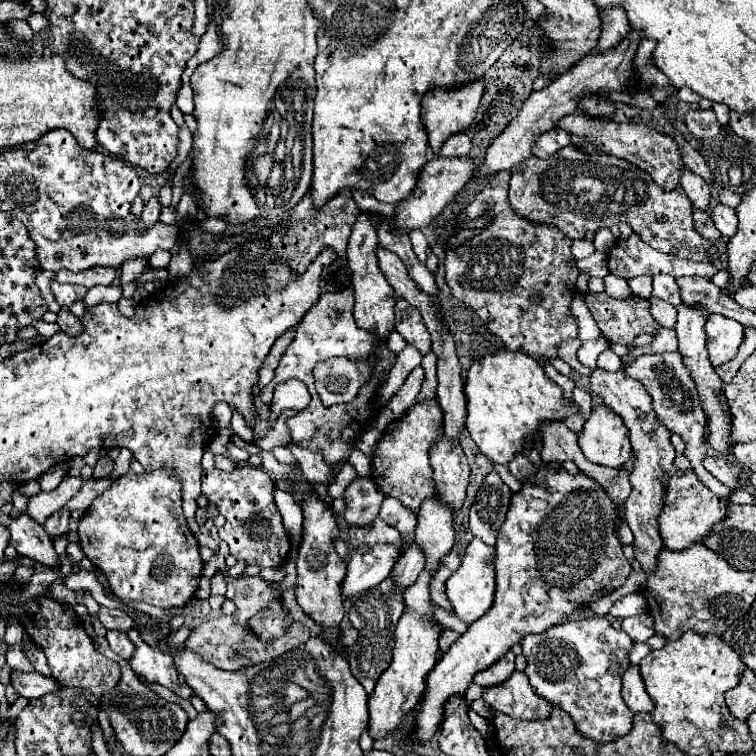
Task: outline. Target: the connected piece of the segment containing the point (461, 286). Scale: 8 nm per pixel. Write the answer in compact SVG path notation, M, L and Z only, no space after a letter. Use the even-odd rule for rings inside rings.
M499 171L489 181L487 187L475 197L475 201L465 209L465 217L475 219L485 209L491 209L495 213L493 223L483 229L479 235L463 243L459 249L451 251L447 249L445 257L445 275L447 285L455 299L469 305L489 327L489 331L497 337L501 337L505 349L512 352L517 350L529 353L533 357L557 357L557 347L565 339L577 337L577 325L569 313L569 305L575 295L575 281L579 277L579 269L575 265L575 257L571 255L571 239L563 237L559 229L547 229L547 225L527 225L525 221L519 221L515 213L511 213L511 205L507 201L507 189L509 189L509 171ZM541 293L543 301L533 303L531 295Z

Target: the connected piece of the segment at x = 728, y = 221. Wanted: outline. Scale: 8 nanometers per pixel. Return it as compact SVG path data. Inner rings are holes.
M717 205L711 213L713 221L715 221L715 227L725 235L725 237L733 237L737 233L737 215L735 215L735 209L729 209L725 205Z

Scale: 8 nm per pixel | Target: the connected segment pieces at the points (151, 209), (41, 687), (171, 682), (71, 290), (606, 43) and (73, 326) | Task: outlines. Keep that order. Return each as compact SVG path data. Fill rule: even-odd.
M157 197L149 199L145 209L143 209L143 213L141 213L141 217L139 217L139 221L141 221L139 223L139 231L147 231L151 225L155 225L157 219L159 219L159 213L161 213L161 207L157 203Z
M13 671L11 673L11 683L13 689L17 691L17 695L27 697L27 699L39 699L47 693L55 693L55 689L59 687L53 677L45 677L41 673L21 673L21 671Z
M133 629L129 633L129 639L135 641L135 657L131 657L129 665L139 677L147 679L149 683L163 685L183 699L193 697L191 689L179 683L179 675L171 665L171 657L167 657L165 653L159 653L159 649L151 649L149 645L143 645L143 641L139 641L139 633L135 633Z
M51 281L51 289L53 289L53 293L55 293L57 303L63 305L63 307L69 307L71 303L83 299L85 293L87 293L85 287L77 287L77 285L61 285L61 283L57 283L57 281Z
M623 7L599 9L599 17L601 17L603 25L601 25L601 37L599 37L597 51L603 51L603 49L611 49L611 45L615 45L615 41L619 41L623 37L623 33L627 33L629 19L627 19Z
M63 309L63 311L59 313L57 325L59 325L59 329L61 329L63 333L67 333L67 335L71 335L71 337L75 337L75 335L81 333L81 321L79 321L69 309Z

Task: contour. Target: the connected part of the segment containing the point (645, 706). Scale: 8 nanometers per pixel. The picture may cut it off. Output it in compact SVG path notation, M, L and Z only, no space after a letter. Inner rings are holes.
M631 665L623 675L623 699L633 713L651 713L655 707L655 703L643 689L643 679L639 677L637 665Z

